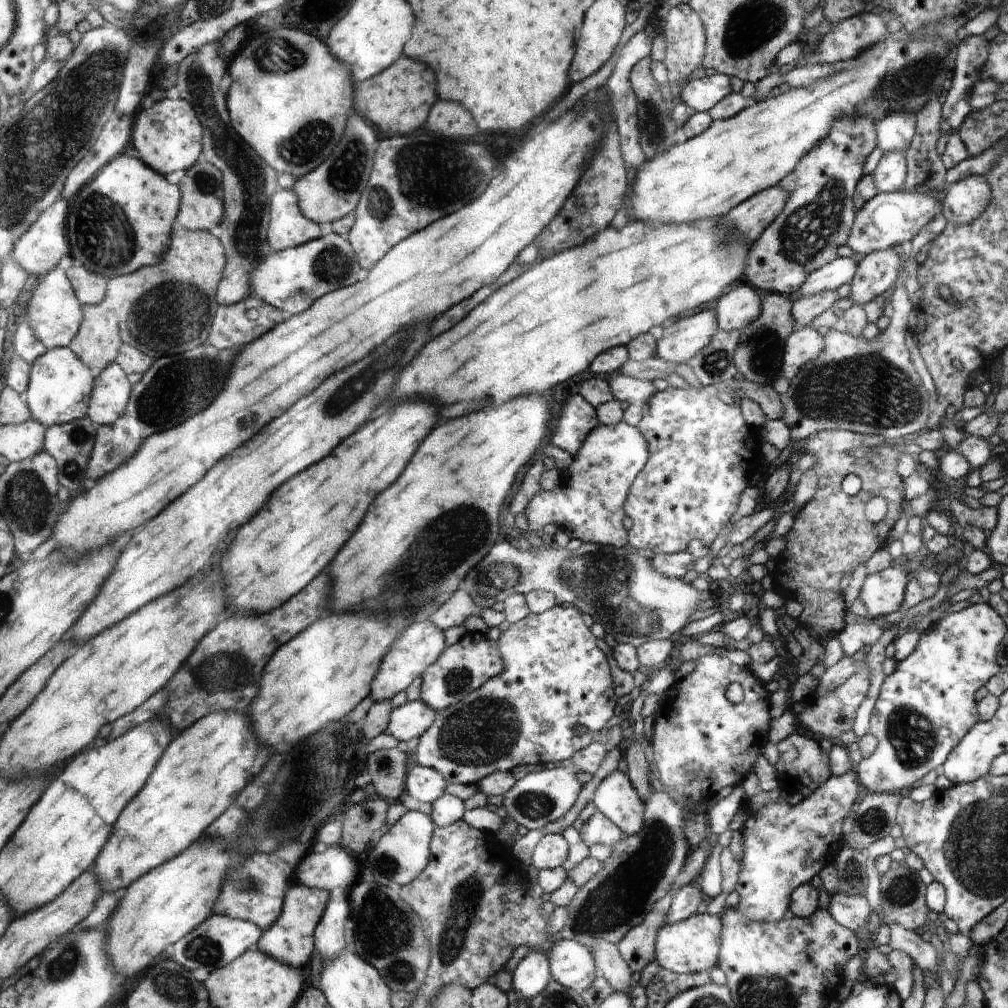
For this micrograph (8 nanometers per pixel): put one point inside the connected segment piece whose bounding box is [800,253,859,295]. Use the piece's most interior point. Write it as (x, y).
(841, 271)

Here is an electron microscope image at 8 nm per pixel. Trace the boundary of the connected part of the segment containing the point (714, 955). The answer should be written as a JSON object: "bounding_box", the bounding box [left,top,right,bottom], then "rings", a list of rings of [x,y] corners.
{"bounding_box":[655,913,722,975],"rings":[[[695,913],[680,923],[671,926],[665,924],[655,941],[655,959],[660,967],[678,975],[710,972],[719,963],[722,935],[721,915]]]}

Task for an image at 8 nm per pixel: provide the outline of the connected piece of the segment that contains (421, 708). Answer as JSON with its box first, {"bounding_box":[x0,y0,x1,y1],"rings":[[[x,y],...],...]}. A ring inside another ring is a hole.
{"bounding_box":[386,699,435,741],"rings":[[[421,699],[407,702],[392,712],[386,732],[398,739],[408,741],[428,731],[435,714]]]}

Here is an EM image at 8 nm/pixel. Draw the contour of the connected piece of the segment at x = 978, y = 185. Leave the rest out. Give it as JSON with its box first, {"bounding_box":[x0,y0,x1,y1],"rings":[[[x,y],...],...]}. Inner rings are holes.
{"bounding_box":[941,175,991,225],"rings":[[[969,175],[947,187],[941,213],[947,222],[964,225],[981,216],[990,198],[991,191],[984,176]]]}

